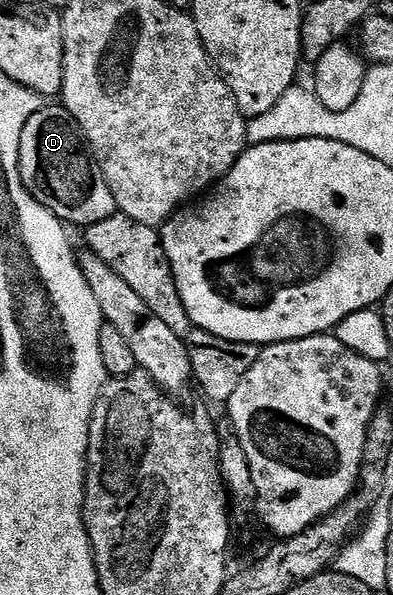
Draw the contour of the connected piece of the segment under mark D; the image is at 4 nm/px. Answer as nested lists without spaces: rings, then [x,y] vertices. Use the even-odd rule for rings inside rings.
[[[62,104],[44,105],[33,116],[29,116],[29,124],[21,132],[19,145],[19,175],[23,186],[49,212],[58,216],[59,221],[72,227],[86,228],[101,220],[109,220],[117,212],[113,192],[109,192],[109,184],[101,172],[78,126],[71,114]]]

